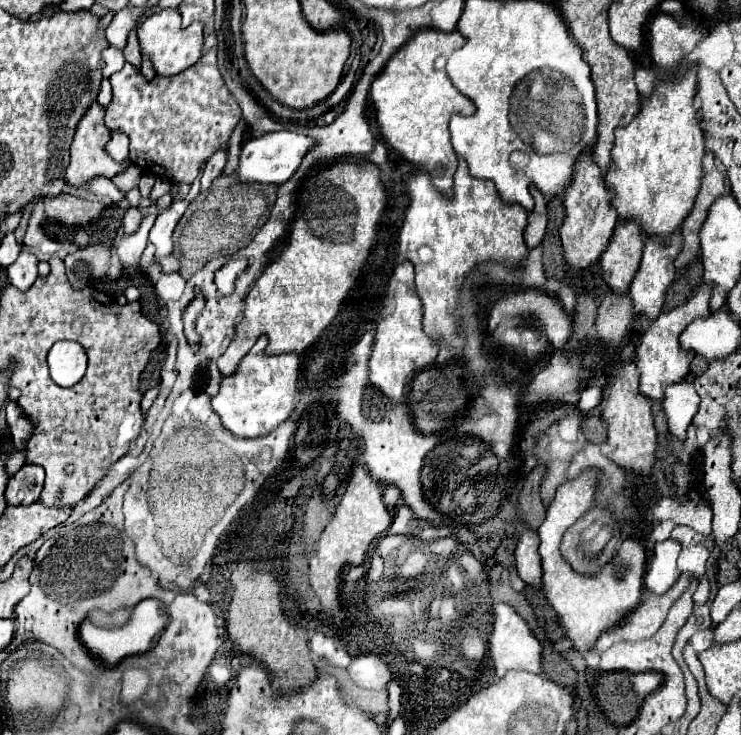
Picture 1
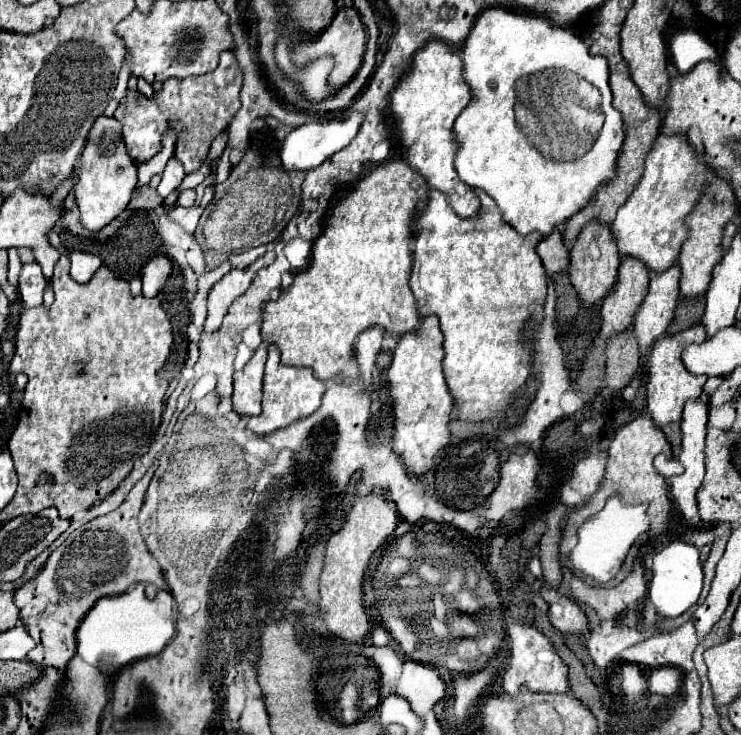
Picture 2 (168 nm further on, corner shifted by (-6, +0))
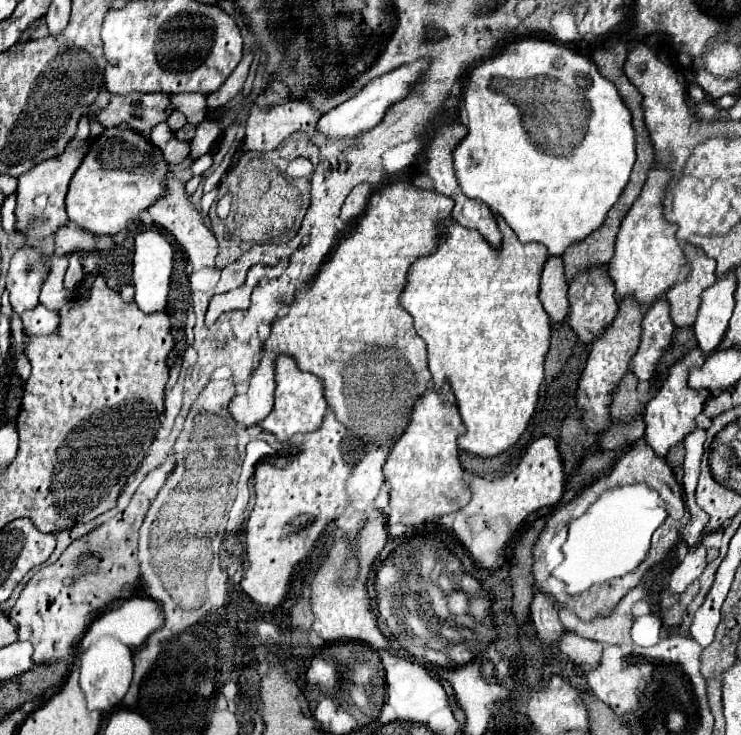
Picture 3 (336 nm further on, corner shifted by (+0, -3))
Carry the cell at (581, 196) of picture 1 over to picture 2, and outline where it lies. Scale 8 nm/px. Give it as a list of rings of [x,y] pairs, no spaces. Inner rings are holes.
[[[589,222],[587,228],[579,232],[579,238],[569,250],[571,254],[571,266],[569,266],[569,276],[571,282],[579,294],[579,298],[585,302],[585,306],[593,306],[599,300],[607,296],[607,292],[615,284],[617,268],[619,268],[619,250],[617,250],[617,240],[615,234],[611,232],[609,226],[603,226],[601,222]]]

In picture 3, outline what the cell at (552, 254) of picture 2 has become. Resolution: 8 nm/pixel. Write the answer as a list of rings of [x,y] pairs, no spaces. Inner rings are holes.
[[[549,257],[541,275],[541,291],[539,299],[549,313],[551,325],[561,325],[565,317],[569,315],[569,303],[567,303],[567,279],[563,271],[561,257]]]

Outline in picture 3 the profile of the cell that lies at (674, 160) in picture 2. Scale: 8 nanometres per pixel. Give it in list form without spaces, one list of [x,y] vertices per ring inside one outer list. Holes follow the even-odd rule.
[[[651,169],[647,181],[643,185],[641,195],[625,215],[617,243],[615,255],[609,263],[609,277],[615,285],[617,301],[631,297],[639,303],[641,311],[645,313],[655,301],[659,301],[673,285],[685,281],[689,277],[689,265],[685,253],[675,239],[675,225],[667,223],[663,217],[663,189],[671,179],[671,171],[667,169]]]

